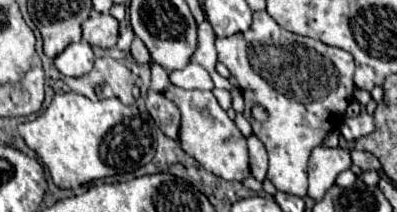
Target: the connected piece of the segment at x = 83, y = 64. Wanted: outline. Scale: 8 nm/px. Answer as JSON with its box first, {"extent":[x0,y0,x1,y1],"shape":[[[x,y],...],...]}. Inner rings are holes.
{"extent":[53,42,93,76],"shape":[[[87,42],[69,44],[59,56],[55,56],[53,64],[65,76],[83,76],[93,66],[93,50]]]}

